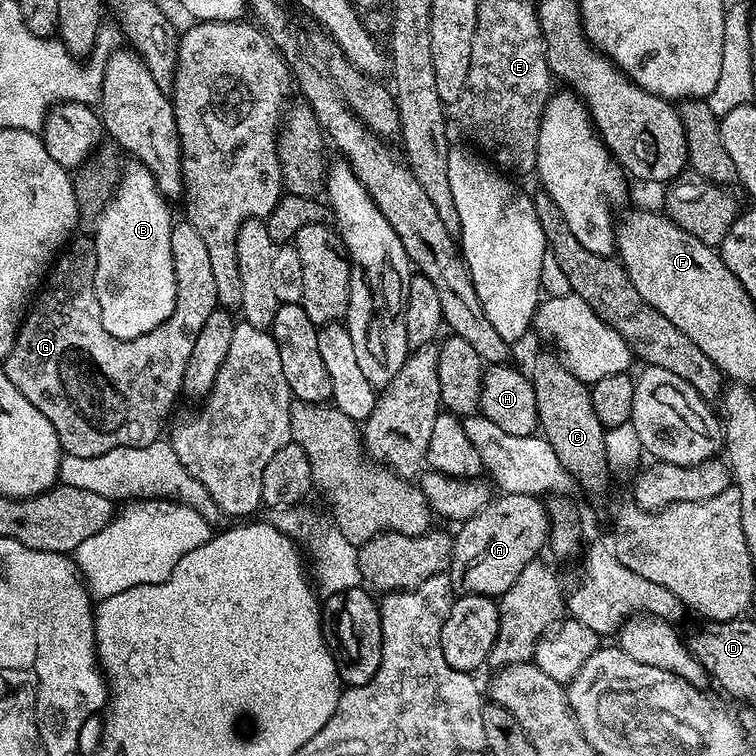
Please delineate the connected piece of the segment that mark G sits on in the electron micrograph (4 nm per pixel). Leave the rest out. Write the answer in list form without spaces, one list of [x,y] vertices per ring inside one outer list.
[[[176,222],[172,225],[172,233],[170,234],[170,250],[174,258],[174,278],[176,279],[176,305],[172,311],[172,316],[166,322],[162,322],[162,326],[158,326],[154,330],[150,330],[150,334],[142,334],[133,340],[123,340],[122,338],[114,338],[114,334],[110,334],[102,326],[102,314],[98,306],[98,294],[94,290],[94,274],[96,273],[96,241],[91,235],[80,236],[69,239],[66,247],[56,257],[46,279],[43,281],[42,287],[39,289],[38,295],[35,297],[34,303],[27,309],[26,315],[23,317],[19,332],[16,333],[16,341],[10,350],[8,357],[2,362],[2,371],[6,374],[6,378],[10,378],[10,382],[14,382],[14,386],[18,386],[18,390],[22,390],[22,394],[26,394],[26,399],[34,406],[38,406],[38,410],[42,410],[42,414],[46,414],[50,426],[54,426],[54,430],[60,439],[60,447],[65,453],[70,455],[78,455],[81,458],[93,458],[95,455],[105,454],[108,450],[114,450],[115,447],[144,447],[148,443],[153,443],[161,439],[164,428],[164,419],[168,416],[168,411],[172,408],[172,403],[176,400],[176,395],[181,394],[183,389],[183,375],[186,372],[186,364],[190,359],[190,342],[193,342],[192,336],[198,336],[196,330],[202,330],[202,326],[206,322],[206,314],[211,314],[210,306],[218,306],[216,302],[216,291],[214,290],[214,273],[210,267],[210,257],[206,251],[206,242],[202,242],[198,230],[194,230],[194,226],[187,222]]]

